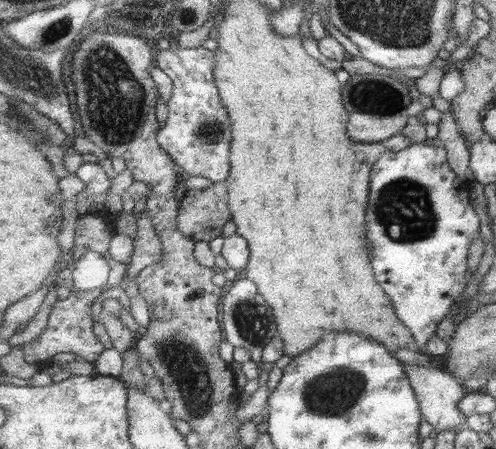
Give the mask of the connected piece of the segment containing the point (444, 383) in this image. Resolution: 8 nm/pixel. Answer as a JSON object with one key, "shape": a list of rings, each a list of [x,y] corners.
{"shape":[[[404,365],[409,375],[412,387],[420,400],[420,409],[425,420],[428,420],[438,432],[456,428],[459,431],[465,428],[466,418],[464,412],[457,408],[457,403],[468,394],[468,390],[460,379],[449,373],[444,367],[431,365]]]}

